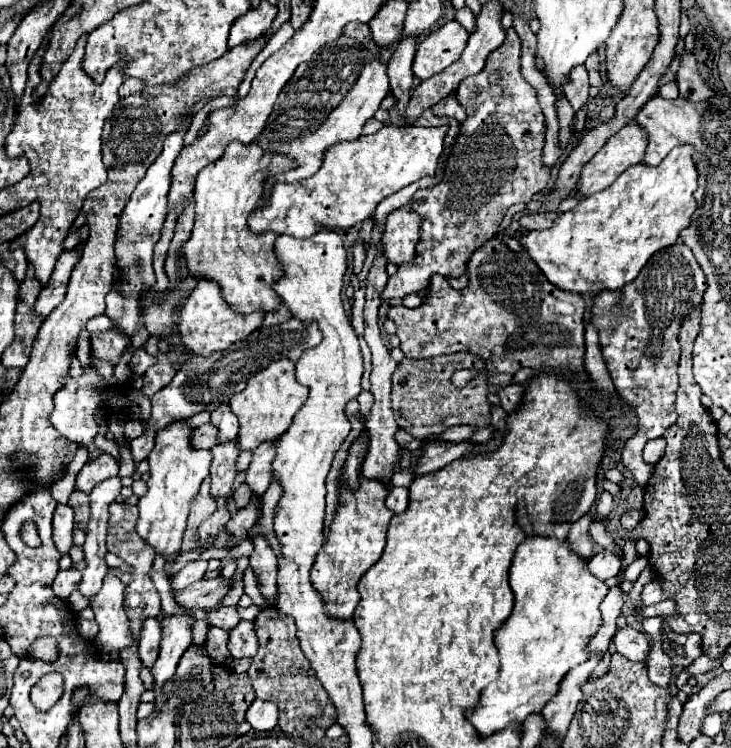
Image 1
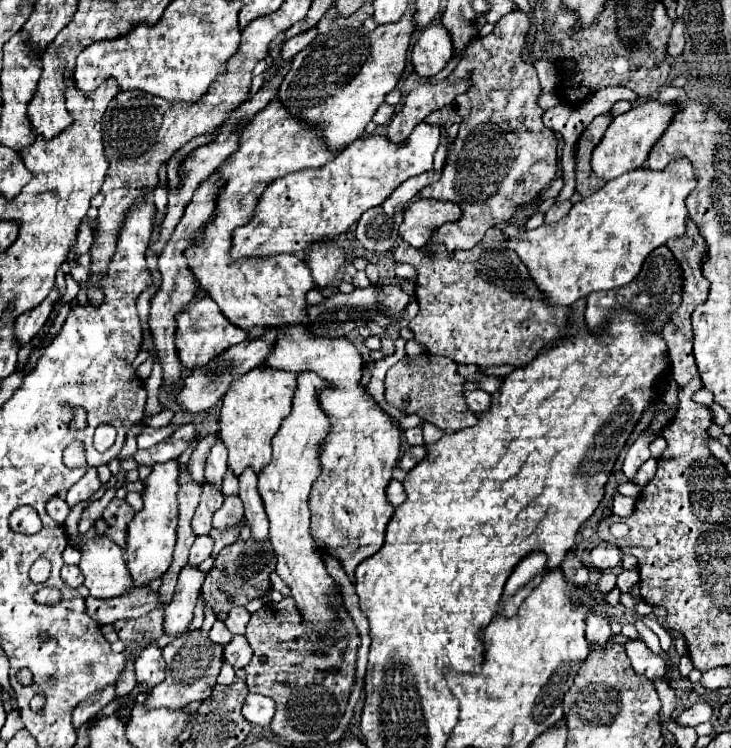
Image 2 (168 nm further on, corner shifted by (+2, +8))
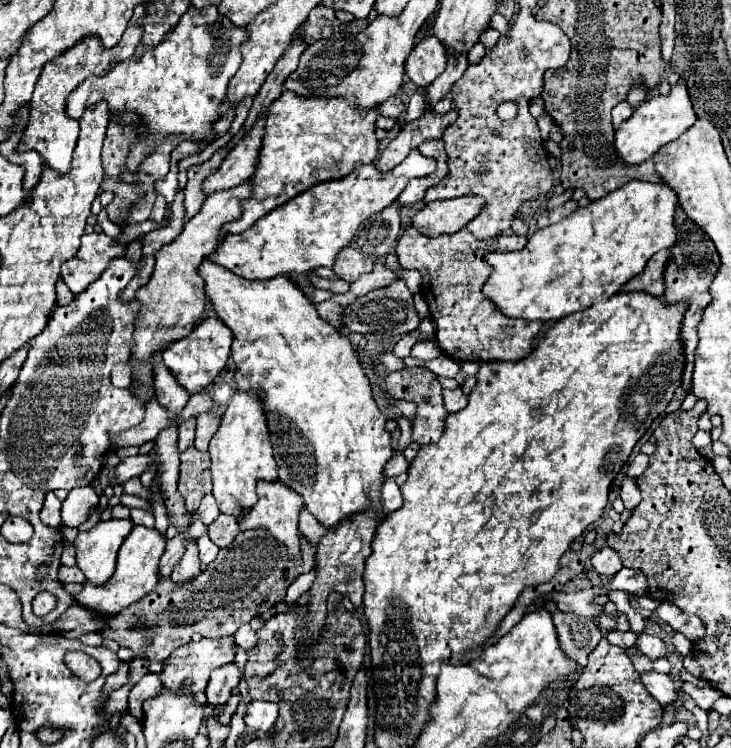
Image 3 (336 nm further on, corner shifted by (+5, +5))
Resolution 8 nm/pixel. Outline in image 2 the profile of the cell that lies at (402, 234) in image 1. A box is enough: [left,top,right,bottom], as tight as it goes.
[399,200,461,248]

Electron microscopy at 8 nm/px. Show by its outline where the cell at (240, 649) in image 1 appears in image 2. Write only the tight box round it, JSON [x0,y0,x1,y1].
[223,634,253,670]

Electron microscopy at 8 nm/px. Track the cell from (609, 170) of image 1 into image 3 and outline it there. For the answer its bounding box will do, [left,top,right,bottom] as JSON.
[614,77,696,165]

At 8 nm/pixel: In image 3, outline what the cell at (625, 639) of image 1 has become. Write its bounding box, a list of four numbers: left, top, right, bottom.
[642,671,678,707]

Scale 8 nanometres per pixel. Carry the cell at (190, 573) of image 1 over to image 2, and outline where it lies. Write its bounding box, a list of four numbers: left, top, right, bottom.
[189,536,213,566]

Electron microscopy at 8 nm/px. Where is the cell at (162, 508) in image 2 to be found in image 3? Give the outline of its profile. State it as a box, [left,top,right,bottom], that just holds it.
[72,525,166,617]

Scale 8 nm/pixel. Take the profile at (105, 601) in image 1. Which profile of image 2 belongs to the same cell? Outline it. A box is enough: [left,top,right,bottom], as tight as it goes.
[79,538,133,598]

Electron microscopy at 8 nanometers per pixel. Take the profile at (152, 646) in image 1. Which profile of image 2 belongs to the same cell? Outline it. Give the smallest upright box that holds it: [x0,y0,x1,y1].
[135,642,165,692]

